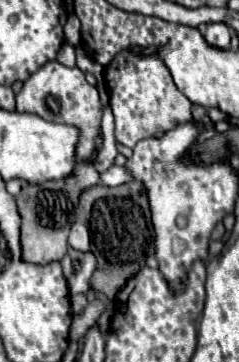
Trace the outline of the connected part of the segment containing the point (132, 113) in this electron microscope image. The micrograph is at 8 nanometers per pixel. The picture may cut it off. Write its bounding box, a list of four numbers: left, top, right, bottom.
[105,48,193,148]

